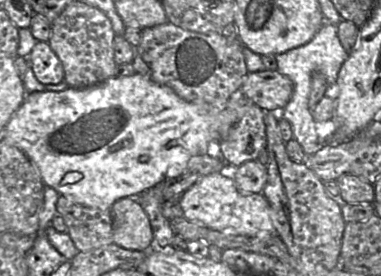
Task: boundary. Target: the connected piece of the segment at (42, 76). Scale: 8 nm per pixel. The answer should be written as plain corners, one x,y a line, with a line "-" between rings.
38,41
32,48
28,61
36,79
41,84
56,85
64,80
62,62
48,42

